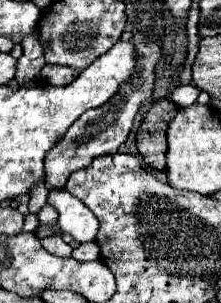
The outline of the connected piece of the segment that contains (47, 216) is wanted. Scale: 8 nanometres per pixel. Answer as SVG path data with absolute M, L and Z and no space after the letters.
M45 202L43 206L41 206L41 210L37 212L37 218L39 218L39 222L41 224L45 224L45 226L51 226L53 230L55 230L55 234L61 234L61 228L59 228L59 222L57 222L57 210L49 204L49 202Z

